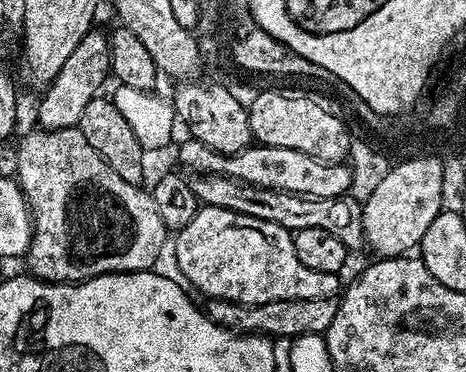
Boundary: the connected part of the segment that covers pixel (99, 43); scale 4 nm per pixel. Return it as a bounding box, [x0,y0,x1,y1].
[36,30,112,129]

